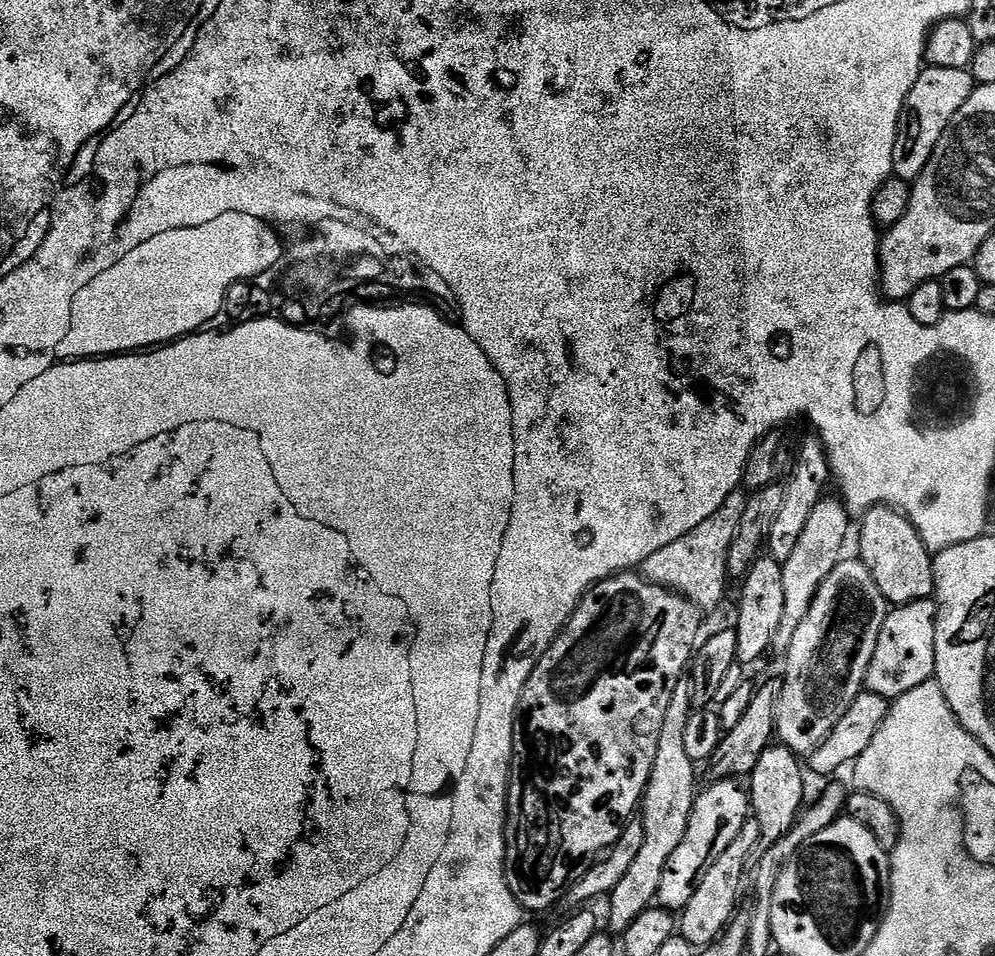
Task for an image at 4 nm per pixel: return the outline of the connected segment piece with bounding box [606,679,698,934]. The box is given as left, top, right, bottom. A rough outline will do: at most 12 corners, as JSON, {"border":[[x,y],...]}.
{"border":[[692,685],[666,706],[642,846],[606,900],[609,933],[653,907],[698,795]]}

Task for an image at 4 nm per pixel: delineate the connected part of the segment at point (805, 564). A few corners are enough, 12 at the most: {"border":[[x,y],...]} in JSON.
{"border":[[814,506],[782,564],[772,648],[787,653],[818,586],[840,563],[850,514]]}

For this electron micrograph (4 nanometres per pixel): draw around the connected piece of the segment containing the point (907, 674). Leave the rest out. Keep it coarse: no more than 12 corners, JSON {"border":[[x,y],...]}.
{"border":[[936,601],[880,621],[864,687],[891,702],[936,674]]}

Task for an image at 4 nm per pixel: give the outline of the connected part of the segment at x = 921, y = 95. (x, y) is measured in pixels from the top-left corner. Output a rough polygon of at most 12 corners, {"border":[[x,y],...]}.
{"border":[[928,66],[900,111],[895,179],[920,177],[966,106],[968,68]]}

